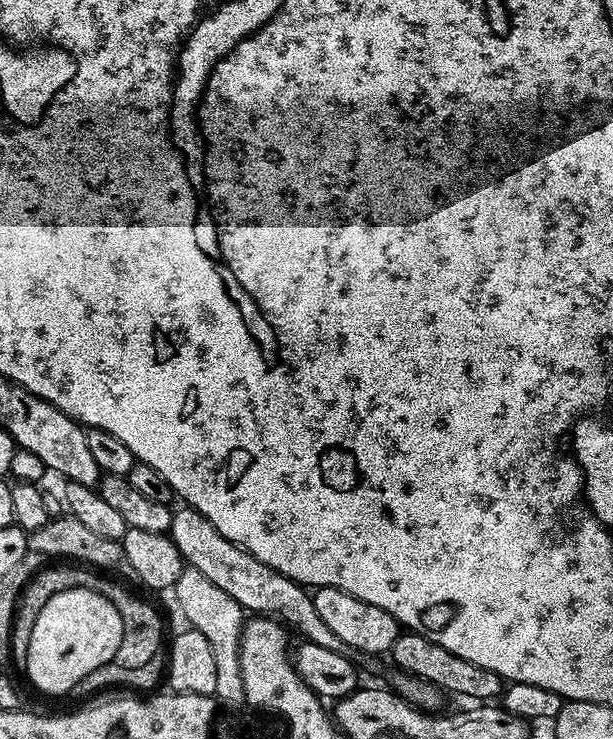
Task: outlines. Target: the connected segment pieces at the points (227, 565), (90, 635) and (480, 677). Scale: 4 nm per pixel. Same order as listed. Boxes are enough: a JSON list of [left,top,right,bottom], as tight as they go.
[[170,506,341,652],[23,588,122,696],[390,631,506,702]]

